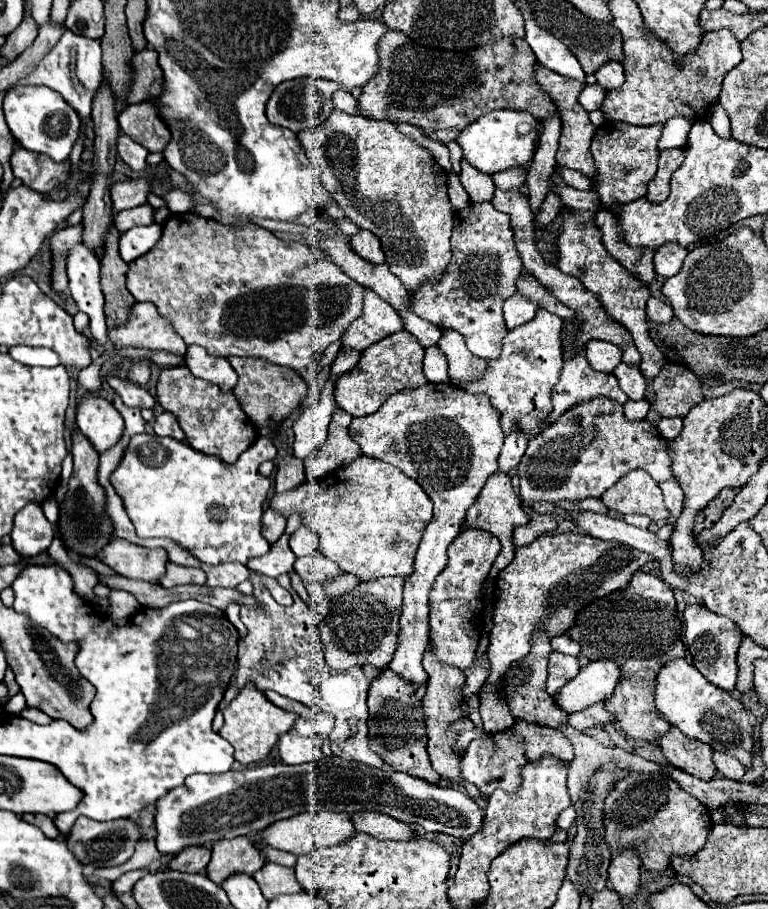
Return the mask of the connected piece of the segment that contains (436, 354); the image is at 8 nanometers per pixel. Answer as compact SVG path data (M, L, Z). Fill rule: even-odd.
M438 346L426 348L424 356L424 376L428 382L450 382L448 378L448 360Z

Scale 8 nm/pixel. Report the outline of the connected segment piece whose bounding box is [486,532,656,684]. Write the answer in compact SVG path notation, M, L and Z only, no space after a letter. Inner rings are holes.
M546 532L532 544L516 548L514 560L496 578L494 628L488 646L492 668L486 684L494 684L506 664L530 652L530 632L534 632L538 624L542 624L550 636L562 634L574 622L574 612L582 608L582 604L590 604L596 596L624 588L634 572L654 560L652 554L638 552L626 544L594 540L592 536L574 532Z

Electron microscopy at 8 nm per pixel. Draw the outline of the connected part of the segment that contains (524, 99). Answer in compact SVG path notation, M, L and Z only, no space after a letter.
M388 28L386 36L378 42L378 56L380 66L378 74L364 86L358 110L366 118L374 120L390 120L390 122L408 122L418 128L424 128L426 132L434 132L440 128L456 128L462 130L470 126L478 116L484 116L498 108L510 108L510 110L526 110L538 120L544 120L554 112L554 102L550 102L550 96L538 86L536 82L536 56L530 52L530 46L524 38L500 38L492 40L488 44L476 46L472 50L456 52L456 50L432 50L426 48L412 38L408 38L400 30Z

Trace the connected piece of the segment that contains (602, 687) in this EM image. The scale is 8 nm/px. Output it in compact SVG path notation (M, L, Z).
M598 660L580 670L580 674L554 694L554 704L564 712L580 712L588 706L602 702L618 684L618 664Z

